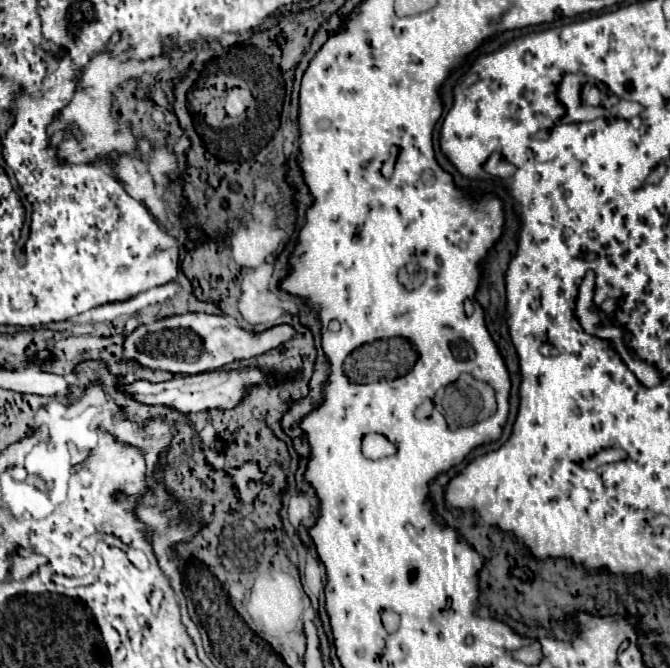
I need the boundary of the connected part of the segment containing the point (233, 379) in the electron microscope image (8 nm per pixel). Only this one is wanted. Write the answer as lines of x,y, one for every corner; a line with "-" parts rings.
242,368
242,370
212,370
212,372
202,372
194,376
180,376
176,374
168,382
148,382
148,380
134,380
130,384
118,384
116,388
122,390
124,394
132,396
136,402
148,404
148,406
166,406
174,408
180,414
190,414
190,412
200,412
208,408
234,408
240,404
244,396
244,388
252,384
260,384
264,380
264,374
256,368

